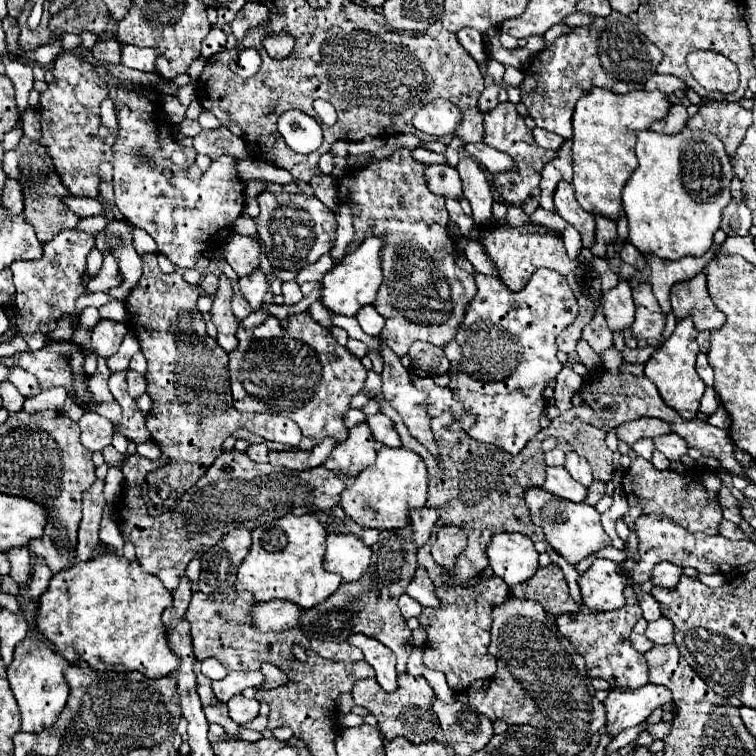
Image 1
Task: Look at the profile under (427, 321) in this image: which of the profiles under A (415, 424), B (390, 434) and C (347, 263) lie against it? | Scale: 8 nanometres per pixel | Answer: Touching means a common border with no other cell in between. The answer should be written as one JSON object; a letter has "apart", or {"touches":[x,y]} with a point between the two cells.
{"A":{"touches":[391,350]},"B":"apart","C":{"touches":[380,261]}}

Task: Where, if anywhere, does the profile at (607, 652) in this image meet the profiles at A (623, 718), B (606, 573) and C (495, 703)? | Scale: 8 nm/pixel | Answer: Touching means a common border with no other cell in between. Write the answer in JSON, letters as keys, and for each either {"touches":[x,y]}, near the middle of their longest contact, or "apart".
{"A":{"touches":[629,687]},"B":{"touches":[624,599]},"C":{"touches":[574,649]}}

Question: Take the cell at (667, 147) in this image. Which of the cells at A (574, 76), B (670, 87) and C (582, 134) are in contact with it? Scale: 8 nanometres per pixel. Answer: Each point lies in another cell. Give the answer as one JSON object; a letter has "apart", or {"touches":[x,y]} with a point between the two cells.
{"A":"apart","B":"apart","C":{"touches":[634,170]}}

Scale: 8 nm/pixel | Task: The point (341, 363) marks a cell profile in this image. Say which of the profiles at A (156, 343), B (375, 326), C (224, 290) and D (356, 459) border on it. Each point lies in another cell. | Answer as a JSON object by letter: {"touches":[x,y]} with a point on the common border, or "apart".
{"A":{"touches":[258,412]},"B":"apart","C":{"touches":[236,341]},"D":{"touches":[346,437]}}

